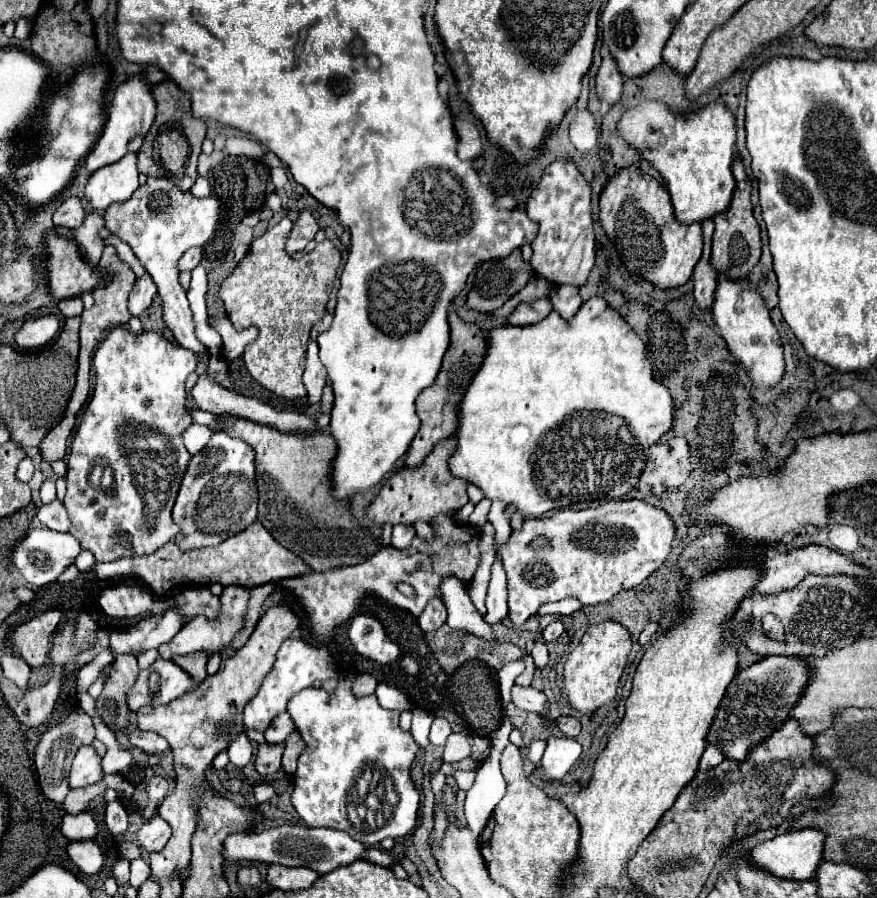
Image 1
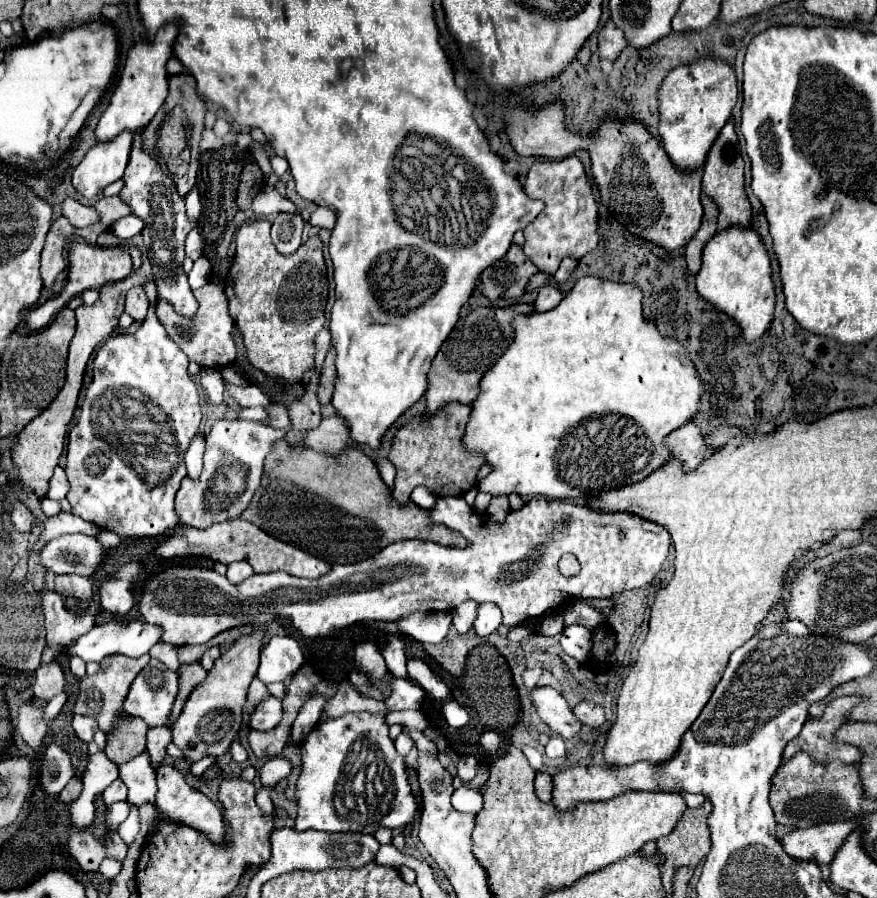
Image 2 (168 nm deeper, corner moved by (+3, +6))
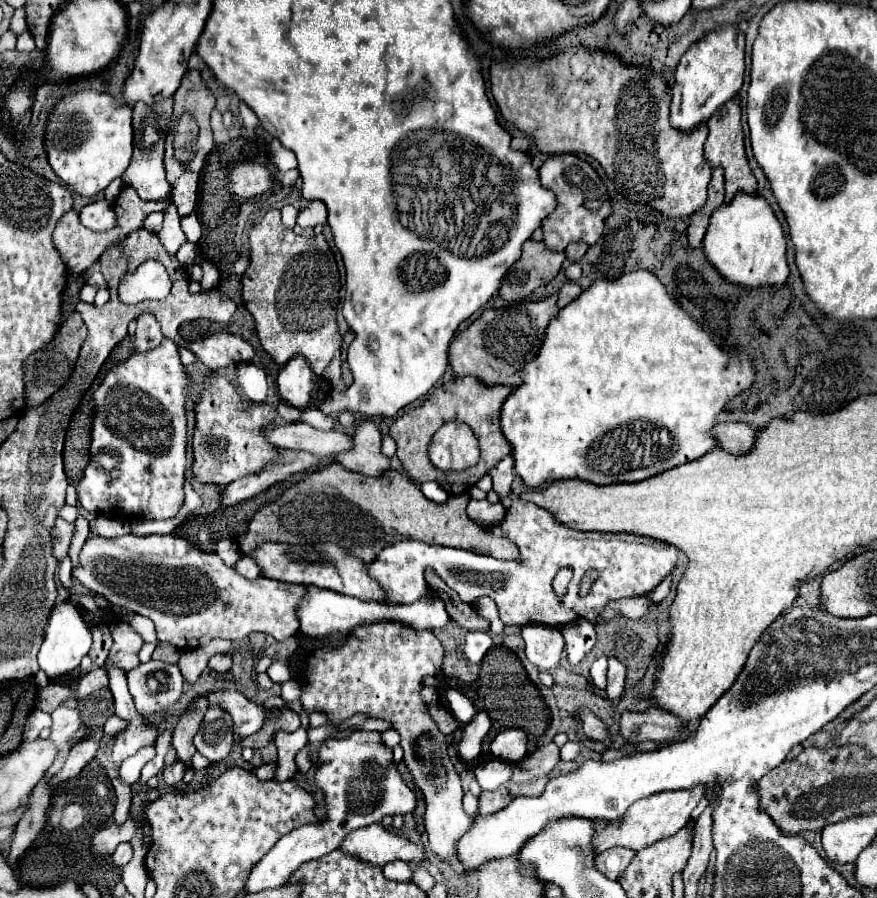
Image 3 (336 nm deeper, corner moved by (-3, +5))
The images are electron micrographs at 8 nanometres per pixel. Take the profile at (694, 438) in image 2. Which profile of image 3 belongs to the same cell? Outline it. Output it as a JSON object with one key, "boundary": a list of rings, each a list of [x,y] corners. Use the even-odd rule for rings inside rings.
{"boundary":[[[717,423],[709,435],[717,437],[717,449],[733,455],[745,455],[753,447],[757,431],[747,423]]]}

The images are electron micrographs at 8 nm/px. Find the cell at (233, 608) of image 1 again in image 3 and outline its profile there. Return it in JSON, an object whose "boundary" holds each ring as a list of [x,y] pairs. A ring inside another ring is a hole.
{"boundary":[[[245,555],[237,561],[235,569],[237,569],[239,575],[243,575],[243,577],[247,577],[247,579],[255,579],[255,577],[261,575],[261,573],[259,573],[259,567],[255,565],[255,561],[249,559],[249,557],[245,557]]]}

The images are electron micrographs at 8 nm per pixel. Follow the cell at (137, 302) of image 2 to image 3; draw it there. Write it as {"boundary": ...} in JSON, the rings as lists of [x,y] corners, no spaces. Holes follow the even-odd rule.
{"boundary":[[[145,311],[137,319],[137,331],[135,331],[135,351],[153,349],[161,343],[163,335],[159,329],[159,321],[153,317],[153,313]]]}

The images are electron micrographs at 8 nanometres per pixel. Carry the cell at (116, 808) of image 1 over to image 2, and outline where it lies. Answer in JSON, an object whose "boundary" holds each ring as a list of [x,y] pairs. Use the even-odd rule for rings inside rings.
{"boundary":[[[117,778],[111,786],[107,786],[107,790],[103,792],[103,798],[105,798],[105,804],[113,804],[113,802],[119,802],[119,800],[125,800],[127,798],[127,786],[121,778]]]}

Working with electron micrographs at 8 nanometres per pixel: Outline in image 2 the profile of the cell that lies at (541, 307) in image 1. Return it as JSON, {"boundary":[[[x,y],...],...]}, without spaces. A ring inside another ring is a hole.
{"boundary":[[[547,284],[547,286],[543,286],[539,290],[539,296],[535,300],[535,308],[537,308],[537,312],[547,312],[547,310],[555,308],[561,300],[563,300],[561,290],[557,286],[553,286],[553,284]]]}

